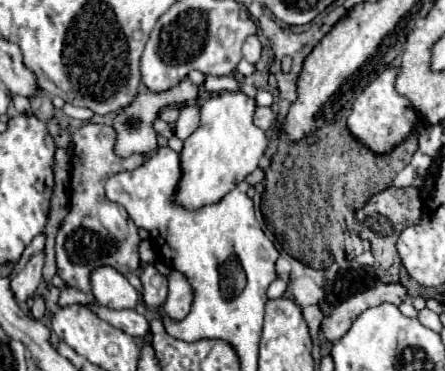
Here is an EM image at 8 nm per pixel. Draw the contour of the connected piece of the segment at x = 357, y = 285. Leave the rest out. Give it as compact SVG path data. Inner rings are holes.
M359 267L359 269L343 269L337 273L335 281L329 283L327 287L327 297L319 303L321 311L323 311L323 335L325 339L329 339L331 343L339 341L351 327L351 323L369 307L381 305L381 303L393 303L393 305L401 305L407 297L407 289L401 283L383 283L371 267Z

